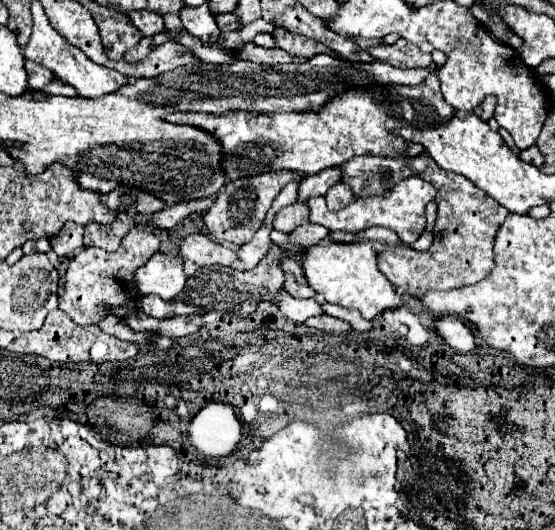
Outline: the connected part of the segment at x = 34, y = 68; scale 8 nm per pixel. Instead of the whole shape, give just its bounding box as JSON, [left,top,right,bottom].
[25,61,55,91]

